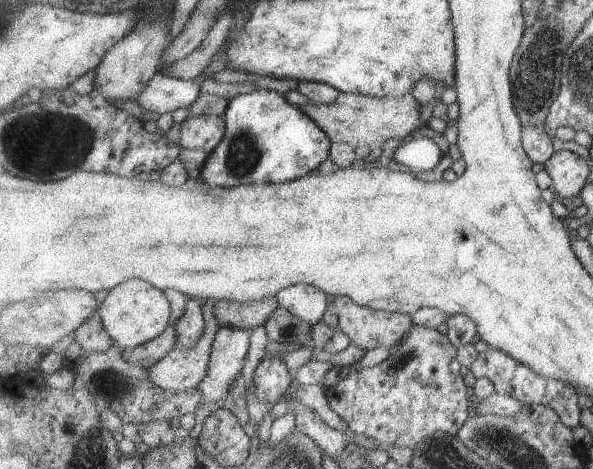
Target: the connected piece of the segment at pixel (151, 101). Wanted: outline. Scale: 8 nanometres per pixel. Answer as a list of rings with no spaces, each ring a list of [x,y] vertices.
[[[159,72],[147,85],[138,103],[146,110],[163,115],[194,108],[203,95],[199,80],[175,78]]]

